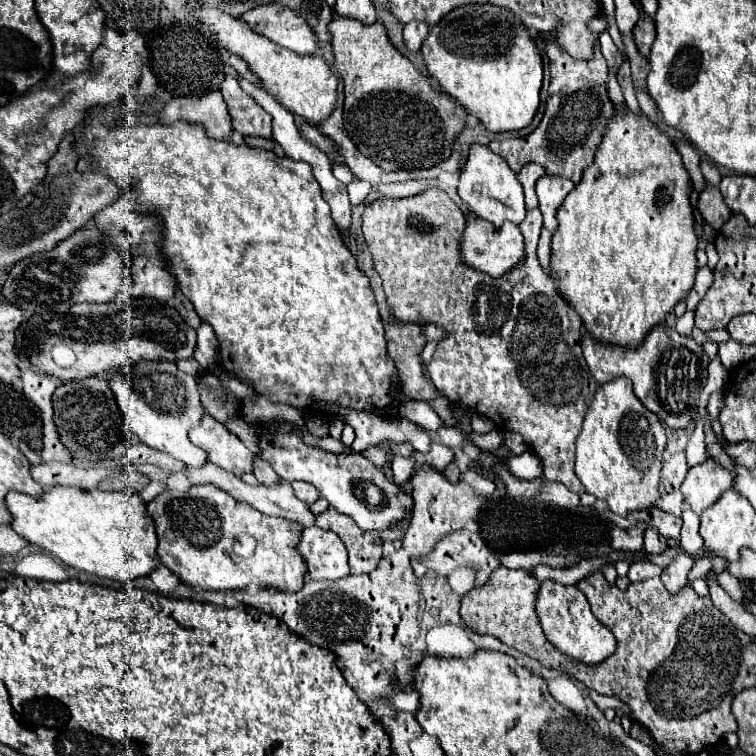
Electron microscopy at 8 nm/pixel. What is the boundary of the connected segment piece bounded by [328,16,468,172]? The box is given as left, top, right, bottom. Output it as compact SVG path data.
M336 16L336 18L330 22L328 30L330 30L330 34L332 34L332 48L334 48L334 58L336 58L334 66L336 66L336 70L338 70L338 72L342 74L342 78L344 78L344 126L346 126L346 130L348 130L348 136L350 136L352 142L356 144L356 148L358 148L364 156L368 156L372 162L376 162L380 168L384 168L384 170L388 170L388 172L390 172L390 170L432 168L432 166L444 162L446 158L450 158L450 154L452 154L452 142L454 142L454 140L458 138L458 134L464 130L464 126L466 126L466 114L468 114L468 112L466 112L452 96L448 96L448 94L436 90L430 76L424 76L420 70L416 70L416 66L390 42L390 38L388 38L388 34L386 34L386 28L384 28L382 22L374 22L374 24L366 26L366 24L358 22L358 20L344 18L344 16Z

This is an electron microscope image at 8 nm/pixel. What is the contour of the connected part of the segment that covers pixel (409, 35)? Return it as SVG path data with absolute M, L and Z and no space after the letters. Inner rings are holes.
M408 22L404 26L404 42L408 46L408 50L412 52L420 52L424 40L428 38L428 26L422 22Z

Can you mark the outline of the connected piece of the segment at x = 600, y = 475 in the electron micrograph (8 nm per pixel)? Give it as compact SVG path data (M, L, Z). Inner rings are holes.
M620 376L620 378L614 378L614 380L604 382L604 384L598 386L596 396L594 396L594 400L592 400L592 404L590 404L590 408L588 408L588 412L586 412L586 416L584 416L582 430L580 430L580 434L578 434L578 438L576 438L576 476L578 476L580 482L584 484L586 492L594 494L598 500L604 500L604 502L608 504L608 508L610 508L614 514L626 516L626 514L632 512L632 510L652 508L652 502L658 498L658 478L660 478L660 470L662 470L662 452L664 452L664 448L666 448L666 432L664 432L664 428L662 428L658 416L652 414L652 412L636 398L636 394L632 392L632 382L630 382L626 376Z

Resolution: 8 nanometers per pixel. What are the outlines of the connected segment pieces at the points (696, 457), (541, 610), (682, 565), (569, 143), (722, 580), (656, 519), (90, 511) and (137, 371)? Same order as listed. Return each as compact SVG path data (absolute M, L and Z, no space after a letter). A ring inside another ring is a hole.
M701 419L692 436L690 436L690 442L686 446L686 458L688 458L688 466L694 466L694 464L702 464L708 456L706 456L706 442L705 442L705 422Z
M544 582L538 592L538 616L544 628L546 638L564 654L584 664L598 664L608 658L616 650L614 634L598 622L592 614L586 596L578 590L578 586L562 586L558 582Z
M678 554L678 556L668 564L668 568L662 570L662 576L660 576L660 578L662 578L666 590L670 590L670 594L676 594L680 588L688 586L686 574L690 572L692 566L694 566L692 556L688 556L688 554Z
M554 42L546 44L546 54L550 58L550 88L546 114L540 126L520 140L492 140L490 148L506 158L514 172L528 162L536 162L546 170L546 174L562 176L578 184L582 170L594 160L594 152L602 140L608 118L614 114L614 104L606 92L608 68L604 56L600 54L600 46L596 46L594 58L588 62L570 58Z
M728 570L716 574L716 578L718 578L718 584L720 584L736 602L744 604L744 600L742 600L742 598L744 598L744 592L742 592L742 588L740 588L740 580L738 580L738 578L734 578Z
M654 508L652 514L654 516L648 522L648 526L658 528L660 534L666 536L668 540L678 540L680 528L682 528L682 516L676 516L676 514L670 514L670 512L662 512L662 508Z
M54 486L38 498L8 492L6 506L12 514L10 526L30 544L60 558L66 566L112 580L148 576L160 566L154 520L146 510L146 502L134 490L104 492Z
M134 362L134 366L118 368L108 382L126 426L142 444L166 452L188 466L202 466L206 462L206 452L188 440L188 430L198 426L206 412L200 404L194 376L182 372L174 362Z

